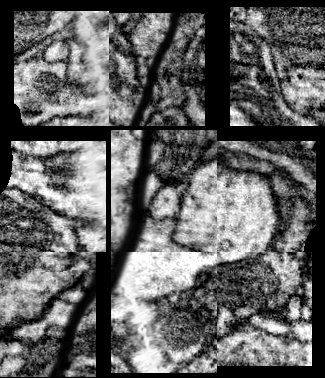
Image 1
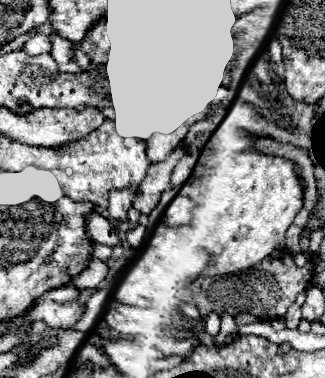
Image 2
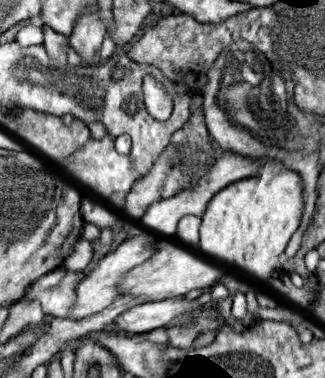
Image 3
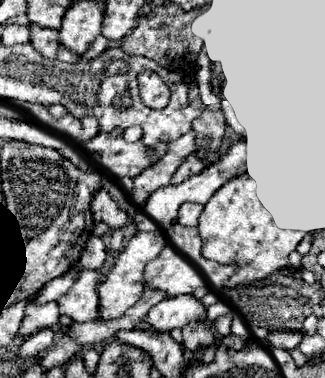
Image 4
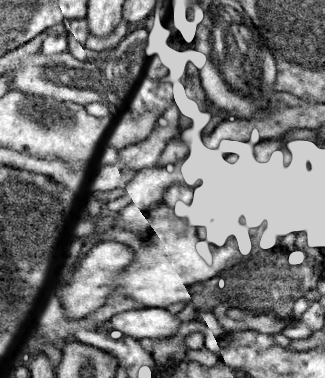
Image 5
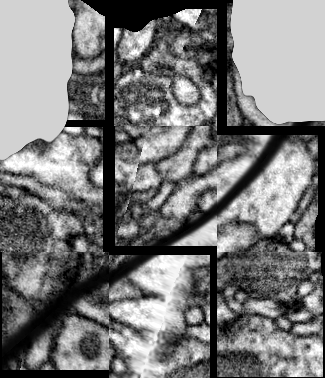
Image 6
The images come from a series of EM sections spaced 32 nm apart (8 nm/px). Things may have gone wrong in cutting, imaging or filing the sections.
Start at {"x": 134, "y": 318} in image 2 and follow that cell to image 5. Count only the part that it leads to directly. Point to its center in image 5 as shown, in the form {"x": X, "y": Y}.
{"x": 146, "y": 323}

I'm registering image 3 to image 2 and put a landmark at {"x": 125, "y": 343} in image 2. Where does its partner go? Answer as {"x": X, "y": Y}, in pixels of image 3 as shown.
{"x": 130, "y": 343}

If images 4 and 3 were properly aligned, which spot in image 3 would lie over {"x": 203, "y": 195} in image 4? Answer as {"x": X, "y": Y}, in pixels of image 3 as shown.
{"x": 198, "y": 206}

